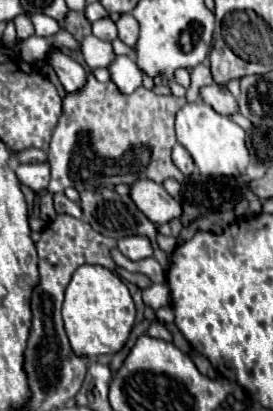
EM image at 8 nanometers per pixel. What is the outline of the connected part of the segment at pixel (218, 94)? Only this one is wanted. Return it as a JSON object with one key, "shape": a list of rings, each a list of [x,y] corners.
{"shape":[[[210,84],[210,88],[202,88],[200,92],[202,100],[206,100],[218,114],[232,116],[238,112],[238,102],[228,92],[228,88],[222,88],[220,84]]]}

